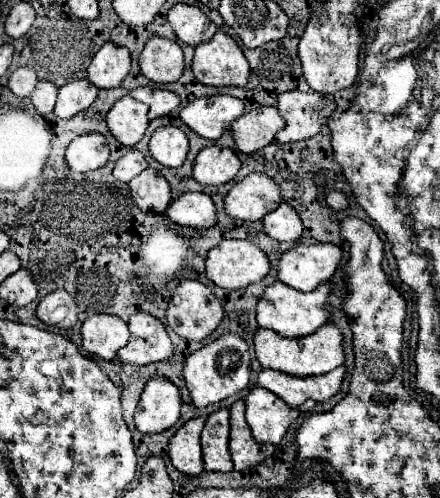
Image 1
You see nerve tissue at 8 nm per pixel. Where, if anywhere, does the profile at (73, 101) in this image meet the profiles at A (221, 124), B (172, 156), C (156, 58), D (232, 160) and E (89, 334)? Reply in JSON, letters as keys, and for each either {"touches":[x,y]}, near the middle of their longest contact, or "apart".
{"A":"apart","B":"apart","C":"apart","D":"apart","E":"apart"}

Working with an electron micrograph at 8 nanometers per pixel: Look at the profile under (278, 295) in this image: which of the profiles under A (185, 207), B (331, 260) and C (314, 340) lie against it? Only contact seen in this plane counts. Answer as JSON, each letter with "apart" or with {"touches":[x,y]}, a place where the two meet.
{"A":"apart","B":{"touches":[299,289]},"C":{"touches":[292,337]}}

